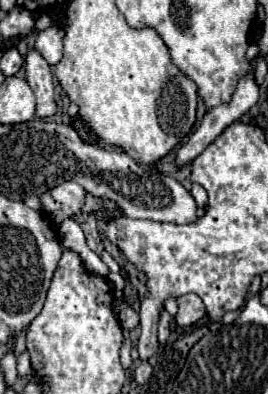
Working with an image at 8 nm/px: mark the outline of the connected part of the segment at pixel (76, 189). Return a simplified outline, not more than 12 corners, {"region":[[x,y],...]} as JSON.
{"region":[[63,182],[39,196],[45,214],[63,222],[83,206],[85,190]]}

